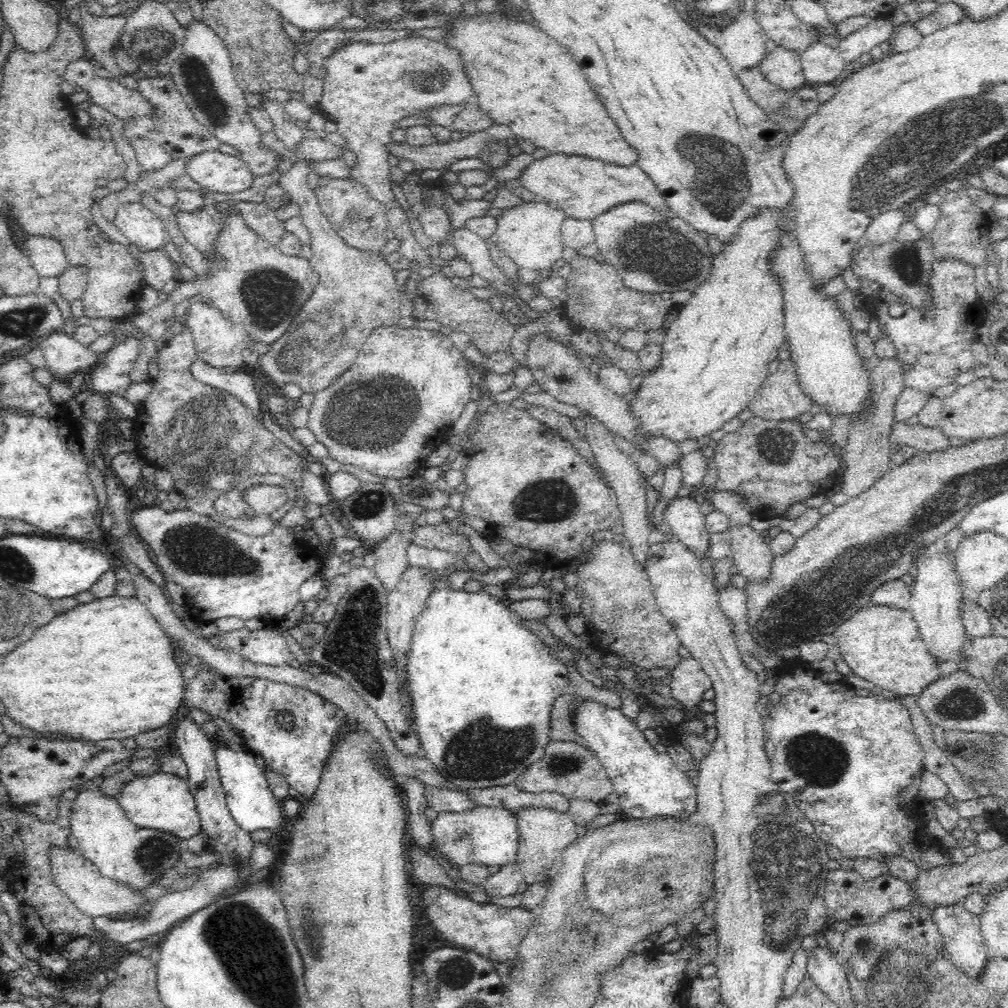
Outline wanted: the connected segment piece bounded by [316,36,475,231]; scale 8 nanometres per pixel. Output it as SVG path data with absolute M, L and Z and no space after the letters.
M408 37L387 43L370 44L364 41L350 41L336 49L323 62L325 75L323 92L318 111L338 125L338 134L347 140L346 147L356 154L356 164L350 167L351 178L368 187L370 194L384 204L387 218L395 230L408 228L408 219L402 207L392 193L390 181L390 164L387 161L387 146L393 141L390 132L398 128L396 122L428 112L435 106L473 102L475 98L471 82L465 75L464 65L459 50L450 48L444 41L435 41L426 37Z

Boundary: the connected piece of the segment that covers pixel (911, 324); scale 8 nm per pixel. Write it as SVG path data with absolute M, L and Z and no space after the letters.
M934 258L932 276L930 276L931 300L926 307L916 309L904 303L896 294L879 288L867 298L863 310L876 317L880 322L882 335L888 336L891 344L896 347L897 356L903 363L904 386L913 388L931 395L936 388L948 386L955 381L960 371L973 371L978 362L972 353L972 345L978 342L977 331L984 324L984 303L978 298L974 285L974 266L970 266L956 258Z

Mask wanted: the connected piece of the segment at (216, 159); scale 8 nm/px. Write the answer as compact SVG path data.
M204 151L191 156L186 163L186 173L201 187L224 194L250 188L255 177L238 156L220 151Z

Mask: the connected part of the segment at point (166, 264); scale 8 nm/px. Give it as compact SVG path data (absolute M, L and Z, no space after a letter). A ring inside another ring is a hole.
M162 249L142 252L140 262L143 265L145 284L156 291L162 291L166 282L178 277L179 264Z

